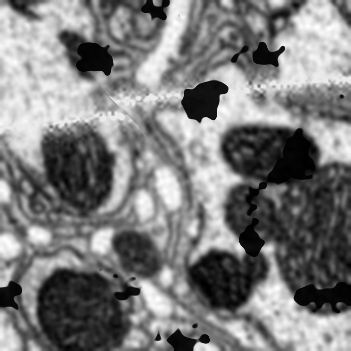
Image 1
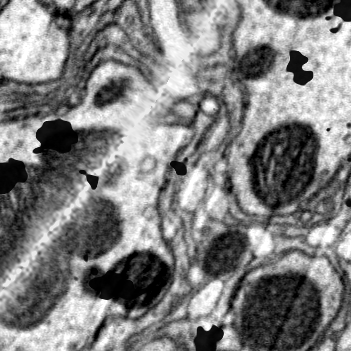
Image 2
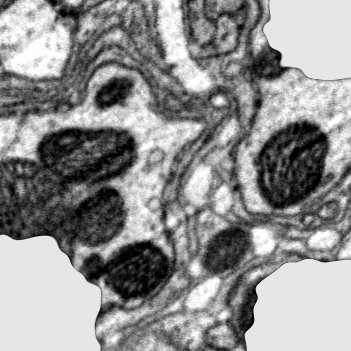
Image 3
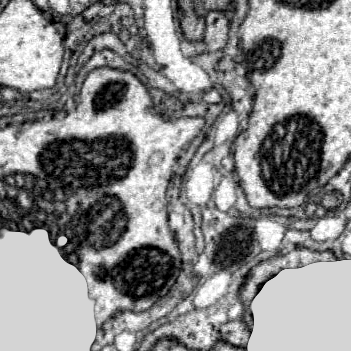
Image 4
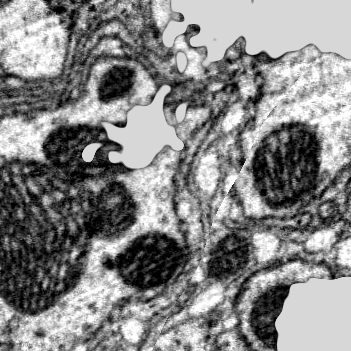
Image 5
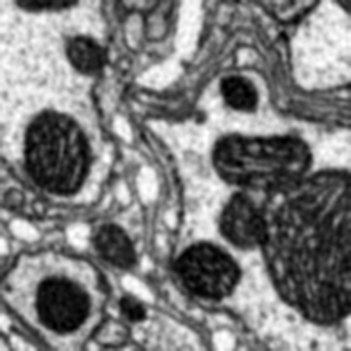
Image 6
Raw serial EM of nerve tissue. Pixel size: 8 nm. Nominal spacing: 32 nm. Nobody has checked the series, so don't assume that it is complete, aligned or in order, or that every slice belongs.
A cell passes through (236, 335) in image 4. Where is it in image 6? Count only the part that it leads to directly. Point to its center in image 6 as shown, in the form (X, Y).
(112, 334)

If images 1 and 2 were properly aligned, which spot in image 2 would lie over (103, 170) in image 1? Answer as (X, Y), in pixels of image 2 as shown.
(257, 170)

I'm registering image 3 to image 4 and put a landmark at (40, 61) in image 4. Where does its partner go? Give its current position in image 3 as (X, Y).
(49, 52)

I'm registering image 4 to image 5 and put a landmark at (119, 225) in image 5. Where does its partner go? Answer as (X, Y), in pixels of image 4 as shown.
(113, 236)

